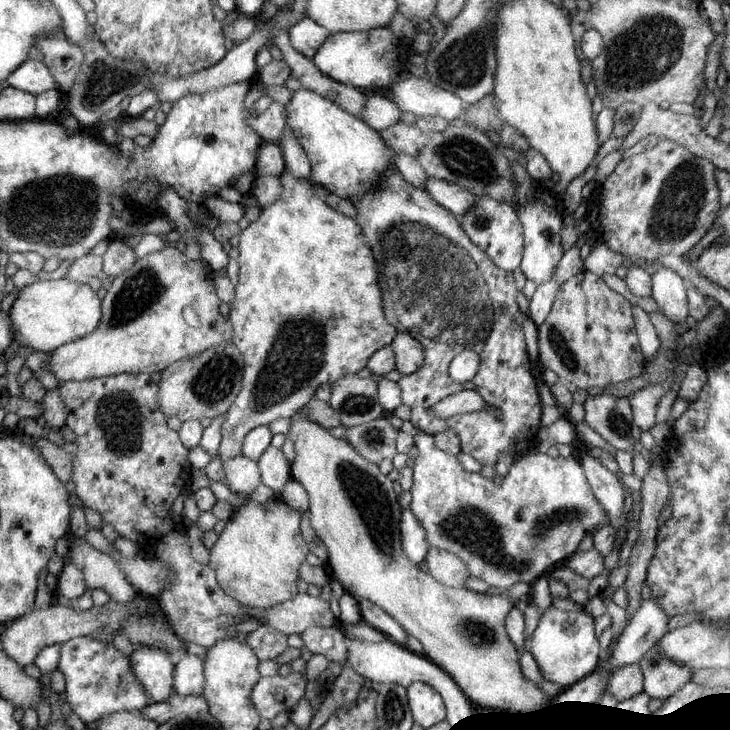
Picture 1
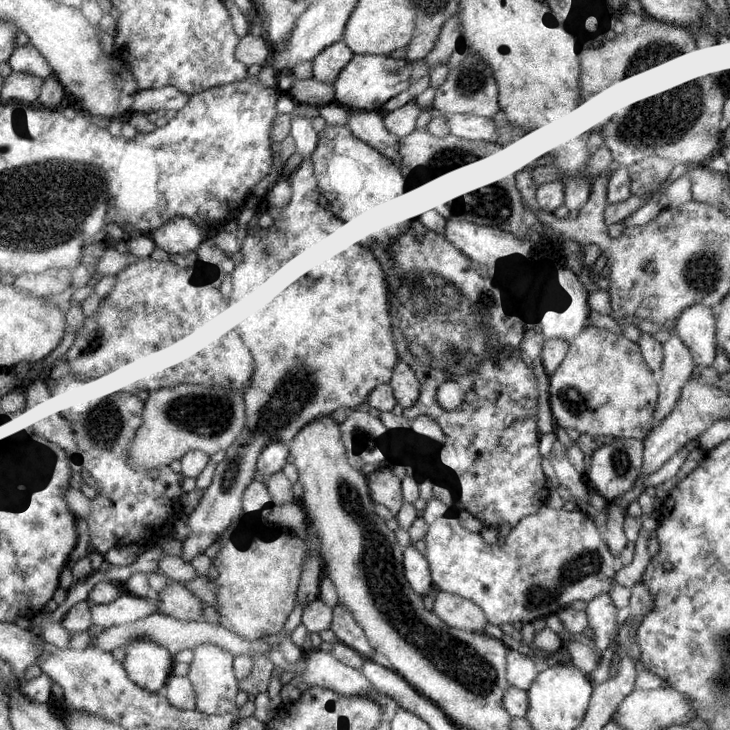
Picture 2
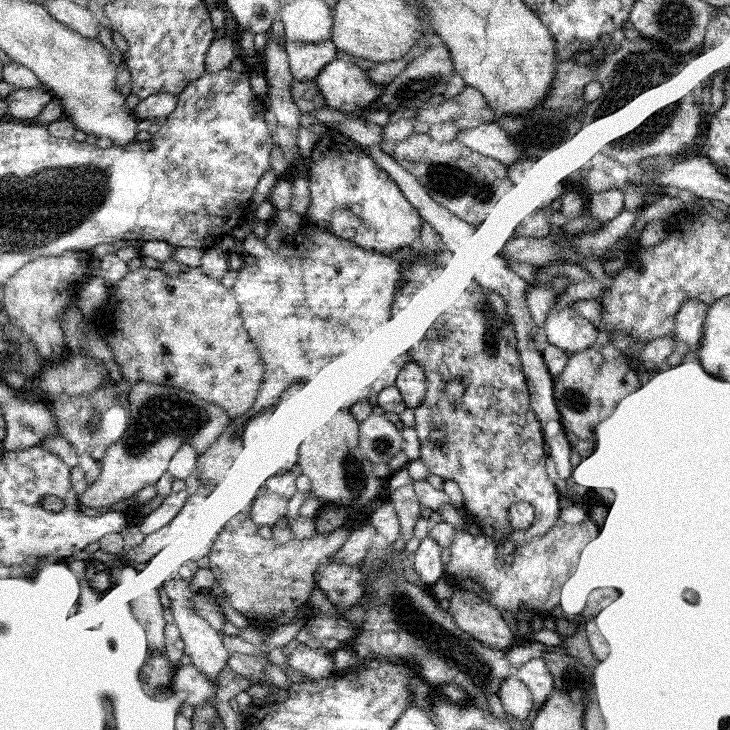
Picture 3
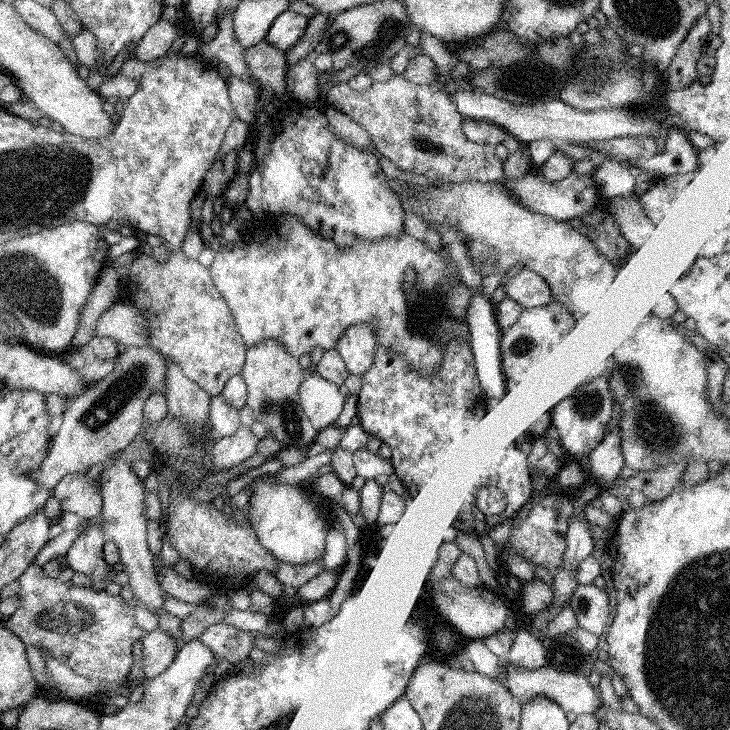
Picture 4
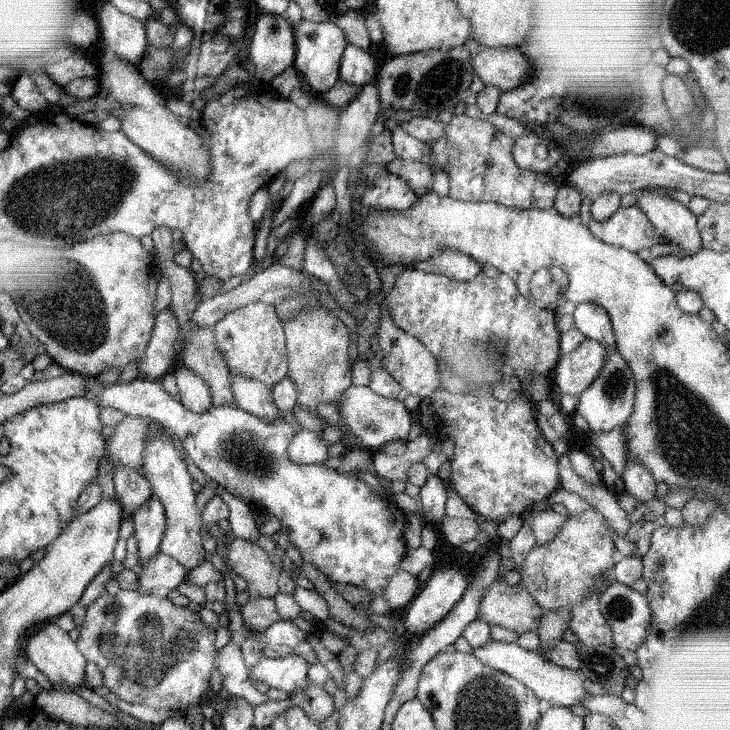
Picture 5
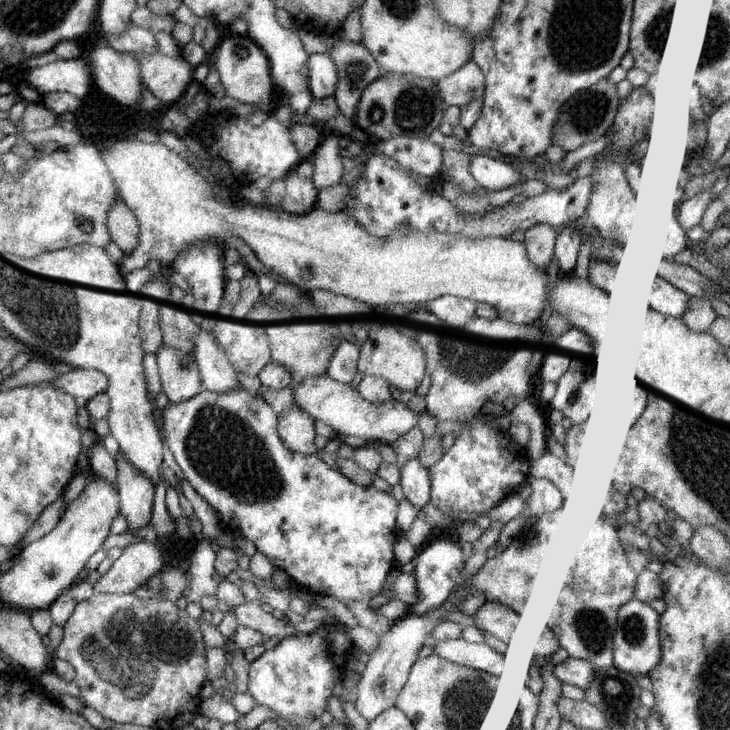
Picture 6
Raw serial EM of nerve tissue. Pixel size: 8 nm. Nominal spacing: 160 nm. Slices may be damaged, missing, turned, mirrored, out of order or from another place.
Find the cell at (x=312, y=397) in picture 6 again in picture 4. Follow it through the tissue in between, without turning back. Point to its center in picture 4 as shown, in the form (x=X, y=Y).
(x=322, y=401)

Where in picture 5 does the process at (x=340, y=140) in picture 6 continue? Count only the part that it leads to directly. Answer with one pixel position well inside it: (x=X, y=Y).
(x=357, y=120)

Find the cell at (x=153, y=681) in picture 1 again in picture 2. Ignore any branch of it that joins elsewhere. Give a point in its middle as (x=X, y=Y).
(x=150, y=665)

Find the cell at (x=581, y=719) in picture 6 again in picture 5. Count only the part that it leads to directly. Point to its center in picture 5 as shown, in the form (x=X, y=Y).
(x=636, y=726)

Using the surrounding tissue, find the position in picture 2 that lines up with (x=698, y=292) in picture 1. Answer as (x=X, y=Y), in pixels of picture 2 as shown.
(x=727, y=354)

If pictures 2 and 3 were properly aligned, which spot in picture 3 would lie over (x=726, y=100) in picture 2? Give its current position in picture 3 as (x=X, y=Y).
(x=712, y=92)

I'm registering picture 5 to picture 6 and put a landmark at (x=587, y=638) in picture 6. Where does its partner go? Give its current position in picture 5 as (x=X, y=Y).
(x=586, y=625)

